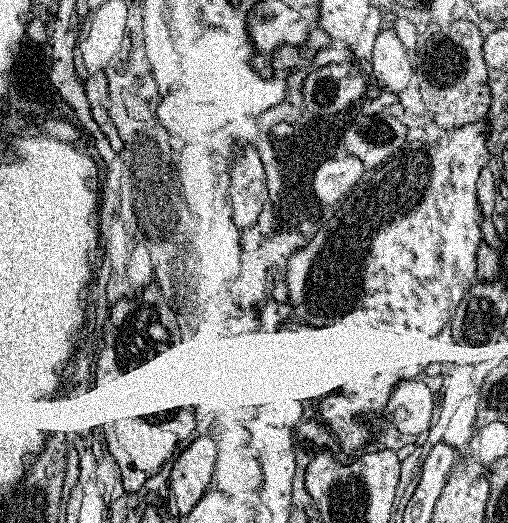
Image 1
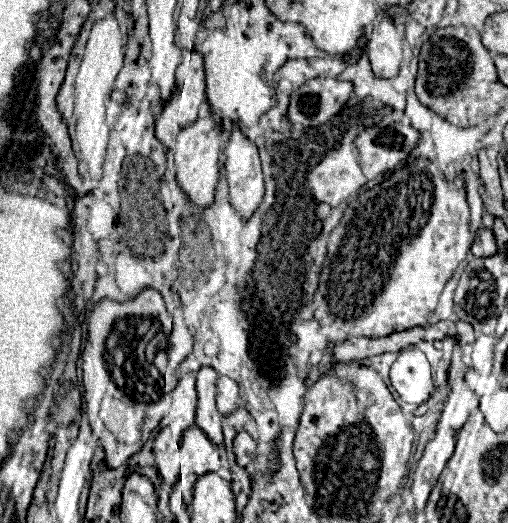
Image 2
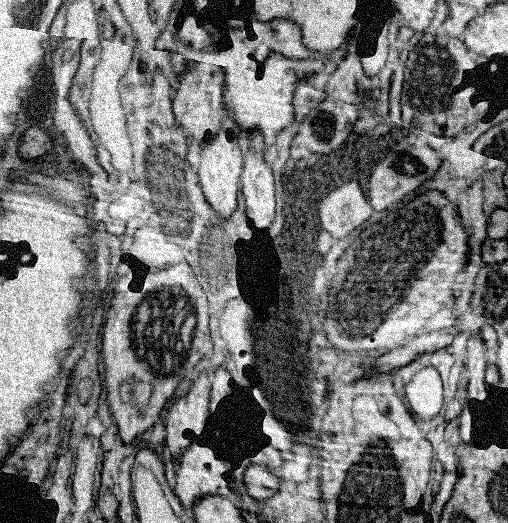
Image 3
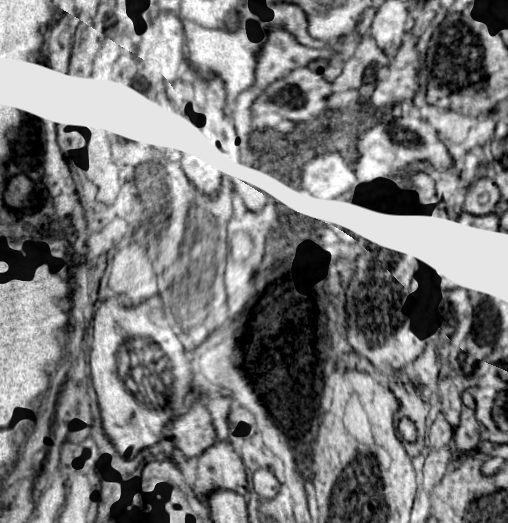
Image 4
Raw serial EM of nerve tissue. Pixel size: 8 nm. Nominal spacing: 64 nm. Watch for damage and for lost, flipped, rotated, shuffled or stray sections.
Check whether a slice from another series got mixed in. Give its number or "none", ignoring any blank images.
none

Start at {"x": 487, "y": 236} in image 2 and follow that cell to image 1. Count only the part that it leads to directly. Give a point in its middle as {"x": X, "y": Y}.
{"x": 488, "y": 266}

